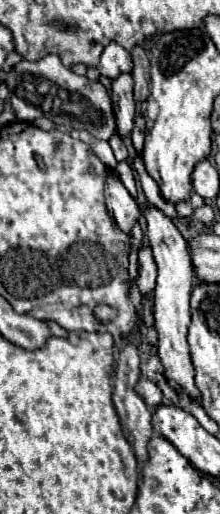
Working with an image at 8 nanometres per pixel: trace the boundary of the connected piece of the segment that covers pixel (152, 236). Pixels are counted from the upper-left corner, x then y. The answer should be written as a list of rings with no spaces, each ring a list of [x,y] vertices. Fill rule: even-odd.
[[[158,208],[146,210],[146,220],[148,220],[148,240],[150,248],[154,252],[154,260],[158,264],[158,280],[156,288],[153,290],[153,317],[154,326],[158,330],[158,356],[166,368],[166,378],[168,382],[192,396],[200,398],[200,392],[194,386],[194,368],[190,362],[190,352],[188,352],[188,326],[190,326],[190,294],[192,294],[192,262],[188,256],[188,246],[178,228],[170,218],[166,218]]]

